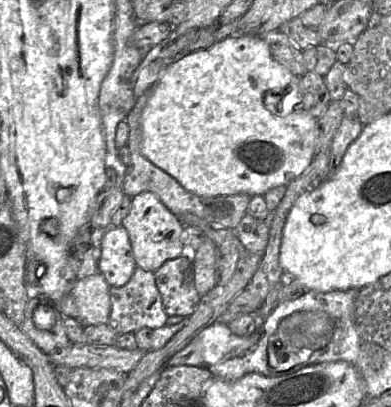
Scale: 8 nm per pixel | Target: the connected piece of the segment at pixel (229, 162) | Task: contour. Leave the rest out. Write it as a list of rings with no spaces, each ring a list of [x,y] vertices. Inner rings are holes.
[[[253,35],[229,36],[215,43],[209,48],[200,49],[185,55],[181,55],[173,62],[166,65],[164,70],[161,72],[161,75],[159,76],[157,82],[152,86],[151,94],[149,96],[147,105],[142,114],[142,153],[150,162],[152,162],[154,165],[156,165],[157,167],[159,167],[160,169],[168,173],[170,176],[175,178],[180,183],[180,185],[188,192],[191,192],[201,197],[234,195],[238,193],[245,193],[250,196],[264,195],[271,188],[274,188],[277,186],[283,186],[283,185],[288,186],[292,181],[294,181],[301,174],[304,173],[304,171],[308,168],[308,166],[313,161],[314,156],[316,154],[318,119],[301,108],[300,81],[301,81],[301,78],[299,76],[292,74],[288,69],[286,69],[284,66],[282,66],[272,57],[268,44],[260,36],[253,36]]]

